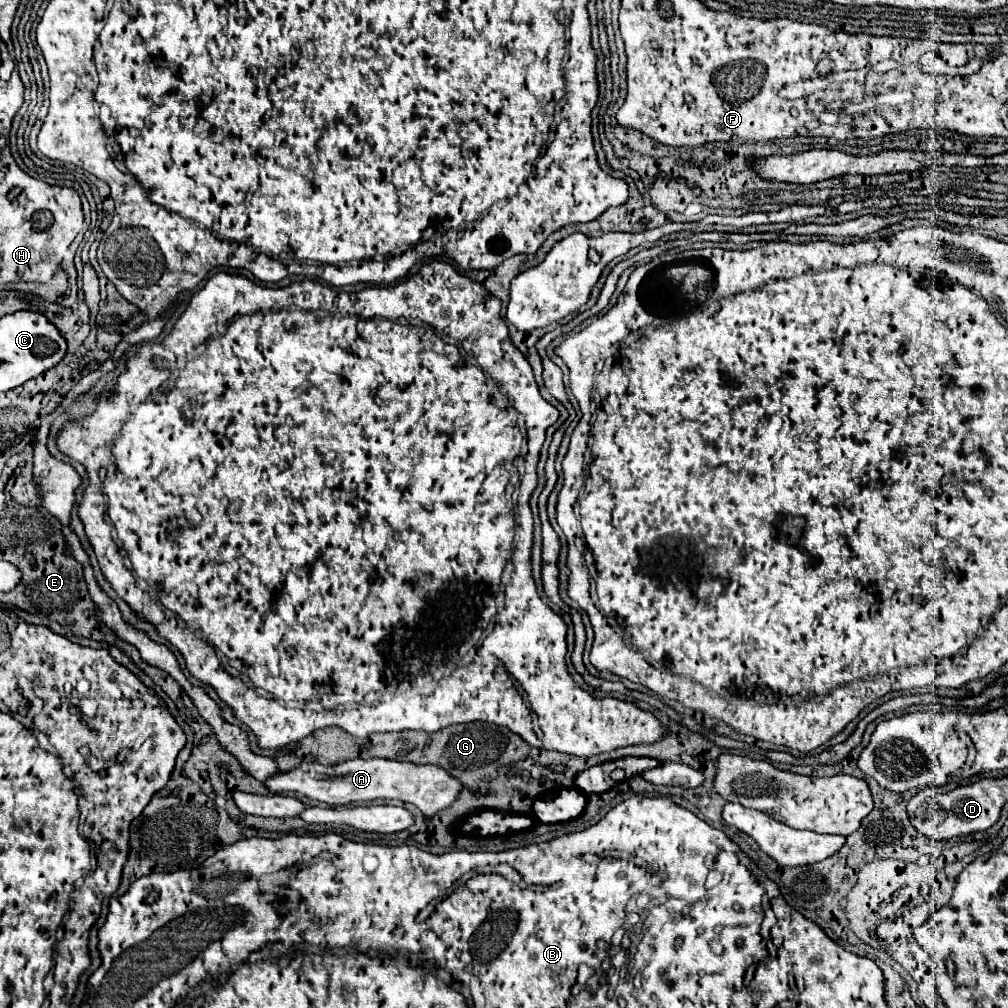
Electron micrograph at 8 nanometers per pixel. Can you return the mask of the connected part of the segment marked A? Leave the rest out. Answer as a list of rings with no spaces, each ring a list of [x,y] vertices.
[[[350,759],[338,765],[320,765],[320,763],[302,763],[300,767],[278,773],[276,777],[264,783],[272,793],[300,793],[308,799],[324,801],[332,807],[356,805],[374,799],[398,799],[404,803],[416,805],[426,817],[448,809],[460,795],[462,783],[454,779],[446,769],[438,765],[418,765],[398,759]]]

